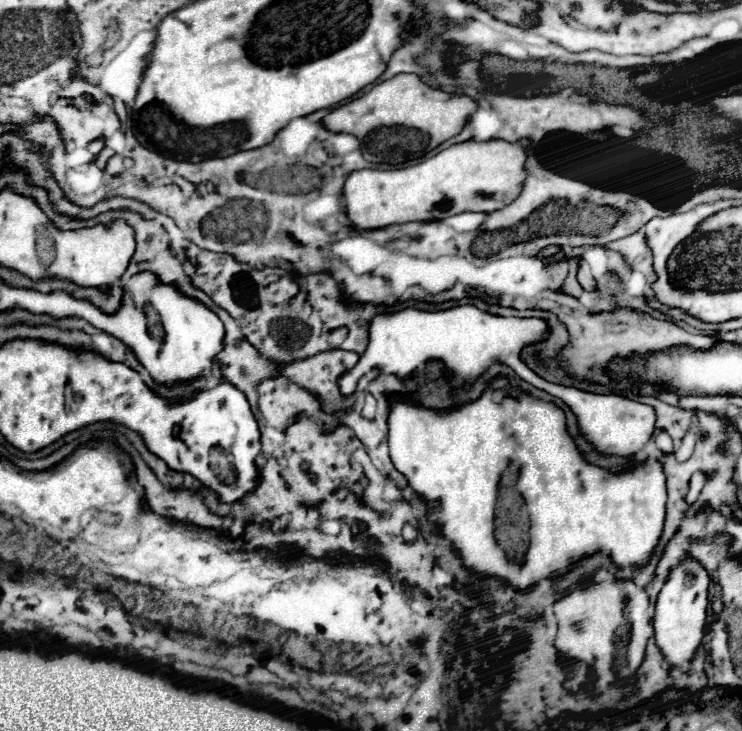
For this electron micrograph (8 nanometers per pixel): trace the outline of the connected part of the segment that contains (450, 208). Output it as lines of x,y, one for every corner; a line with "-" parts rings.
468,140
468,142
462,142
462,144
454,144
446,150
440,150
438,154
432,156
432,158
424,159
417,164
403,166
392,169
362,169
354,170
350,172
350,176
346,178
346,184
342,188
342,196
346,200
346,216
352,224
352,228
356,230
372,230
372,228
384,228
384,226
390,226
390,224
404,224
404,222
414,222
414,220
442,220
442,218
448,218
448,216
454,216
454,214
460,214
460,212
494,212
494,210
500,210
504,208
506,204
510,204
518,194
520,194
520,188
522,188
522,182
526,178
526,170
524,170
524,162
526,162
526,144
528,140
520,140
520,142
504,142
504,140
488,140
488,142
474,142
474,140

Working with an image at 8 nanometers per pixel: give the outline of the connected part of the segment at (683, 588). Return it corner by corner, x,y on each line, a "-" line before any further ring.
686,558
676,568
672,568
668,582
664,584
658,596
656,614
654,614
654,638
658,648
664,654
664,660
674,672
680,672
680,674
686,672
688,664
692,662
692,656
696,654
696,648
700,648
700,642
704,638
708,582
710,582
708,572
696,560

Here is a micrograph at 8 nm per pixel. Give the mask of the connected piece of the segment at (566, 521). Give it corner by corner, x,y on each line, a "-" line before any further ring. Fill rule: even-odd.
506,378
494,380
476,402
452,412
426,410
422,406
394,398
388,426
388,444
394,468
402,472
408,480
408,486
418,496
422,496
428,508
428,520
448,540
450,548
458,552
466,570
472,570
480,576
502,578
512,590
530,590
542,582
552,584
556,578
566,576
566,572
576,562
600,552
606,552
620,570
628,570
632,566
640,568
650,562
664,528
666,478
662,464
656,460
646,460
646,464
640,464
634,470
622,474
610,474
598,466
588,464
566,432
564,412
550,402
536,400
522,392
516,392
514,398
-
508,464
520,466
518,490
530,514
530,548
522,568
498,566
497,542
496,539
491,540
490,535
494,531
494,510
500,478

